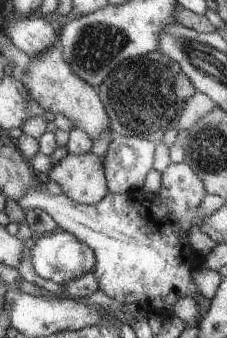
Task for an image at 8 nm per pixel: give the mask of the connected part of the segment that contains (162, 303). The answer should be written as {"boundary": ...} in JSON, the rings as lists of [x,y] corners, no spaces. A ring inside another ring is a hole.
{"boundary":[[[187,161],[171,163],[162,175],[160,191],[147,193],[143,189],[131,193],[109,194],[109,198],[102,198],[96,205],[82,205],[70,199],[66,194],[54,195],[47,188],[41,186],[30,189],[25,197],[17,201],[23,208],[41,209],[53,217],[55,224],[61,230],[68,231],[85,244],[89,245],[96,254],[97,262],[93,274],[98,282],[98,290],[107,294],[109,298],[117,300],[122,305],[135,303],[147,313],[159,314],[165,318],[171,312],[173,304],[183,296],[195,296],[197,286],[191,280],[191,266],[203,264],[203,257],[191,248],[191,254],[183,254],[183,228],[185,228],[185,250],[189,248],[189,234],[194,224],[199,225],[207,218],[199,219],[197,208],[205,195],[207,188],[201,182],[199,174]]]}

